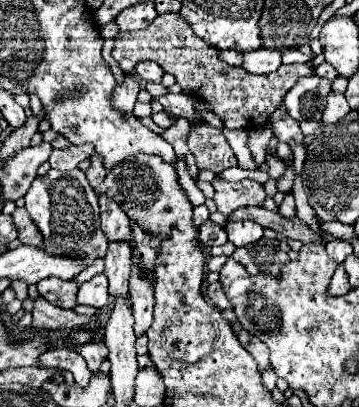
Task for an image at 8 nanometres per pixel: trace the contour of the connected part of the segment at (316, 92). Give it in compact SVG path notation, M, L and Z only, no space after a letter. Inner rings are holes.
M303 76L295 86L285 94L283 104L291 118L297 122L303 120L321 120L321 114L327 106L327 96L331 92L331 82L319 76Z

